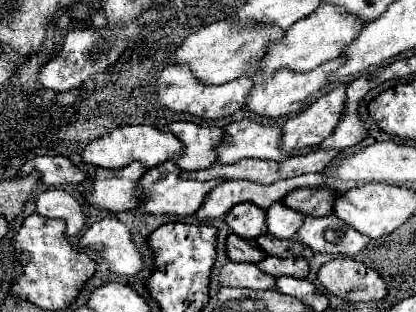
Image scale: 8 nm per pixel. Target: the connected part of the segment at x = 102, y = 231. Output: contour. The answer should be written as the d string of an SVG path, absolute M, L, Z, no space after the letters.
M114 217L96 221L80 237L80 247L84 251L90 249L98 253L108 263L108 271L114 275L132 277L144 267L142 257L130 239L128 227Z

